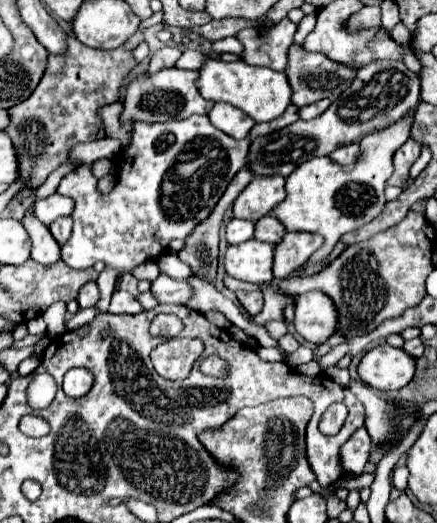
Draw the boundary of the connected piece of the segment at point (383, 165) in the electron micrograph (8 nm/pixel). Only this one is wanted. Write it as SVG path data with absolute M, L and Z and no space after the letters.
M415 110L403 118L403 122L393 124L391 128L383 132L369 134L361 140L361 154L355 164L341 166L333 162L329 156L313 158L305 164L301 164L289 178L287 178L287 198L275 206L273 214L285 224L287 232L317 232L325 238L319 255L310 257L305 268L300 270L299 276L306 277L320 272L324 262L333 246L339 242L339 238L351 230L357 230L369 222L373 222L383 206L385 206L385 182L393 174L393 152L409 138L411 122L413 122Z

